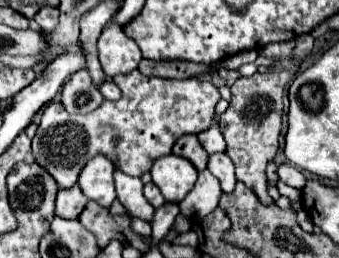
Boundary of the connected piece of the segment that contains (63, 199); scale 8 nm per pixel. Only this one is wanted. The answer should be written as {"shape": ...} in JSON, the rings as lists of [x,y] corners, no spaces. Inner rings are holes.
{"shape":[[[78,185],[70,189],[60,189],[58,199],[56,199],[56,215],[64,219],[78,219],[80,211],[86,207],[88,199],[80,191]]]}

